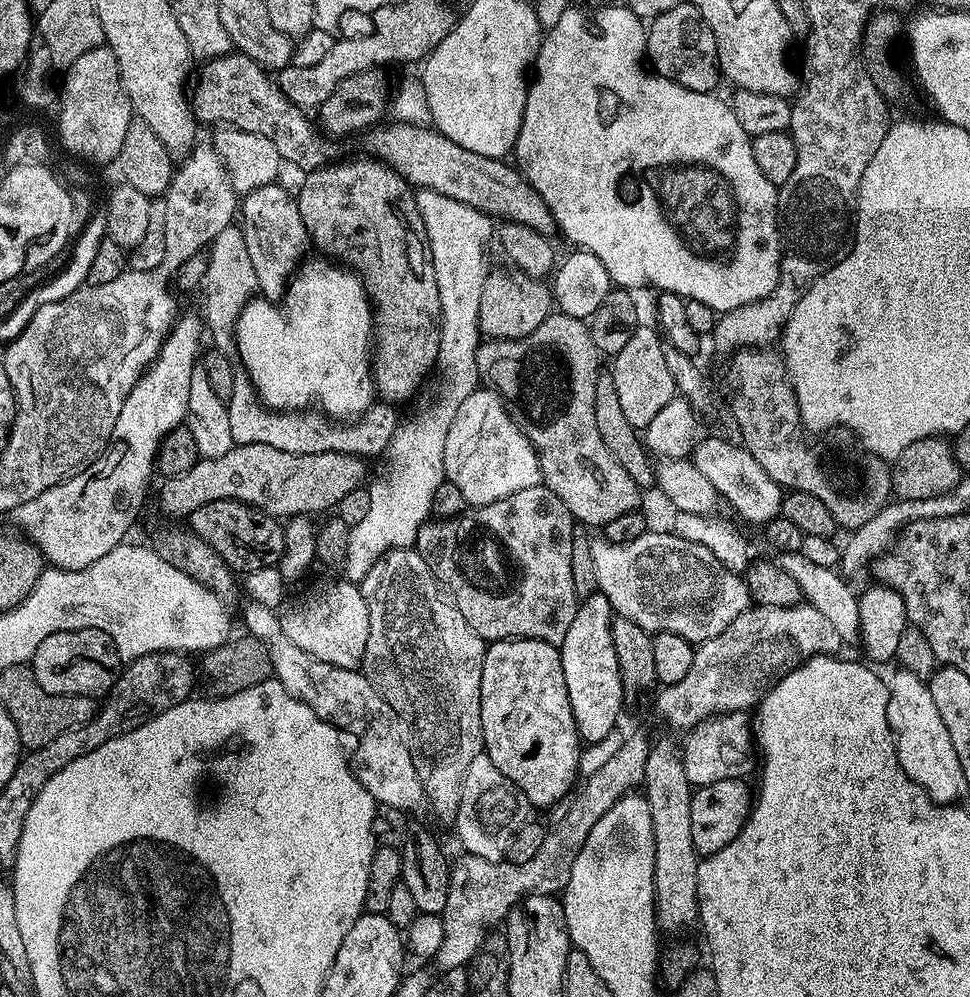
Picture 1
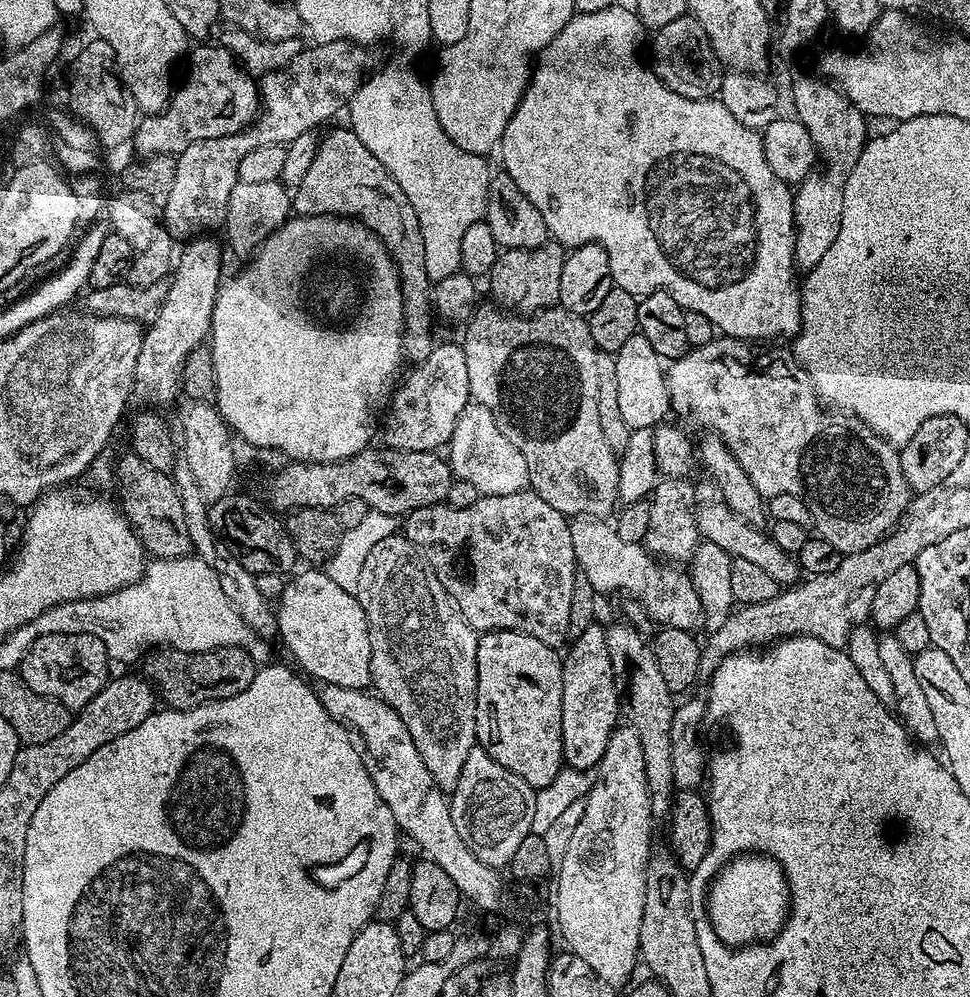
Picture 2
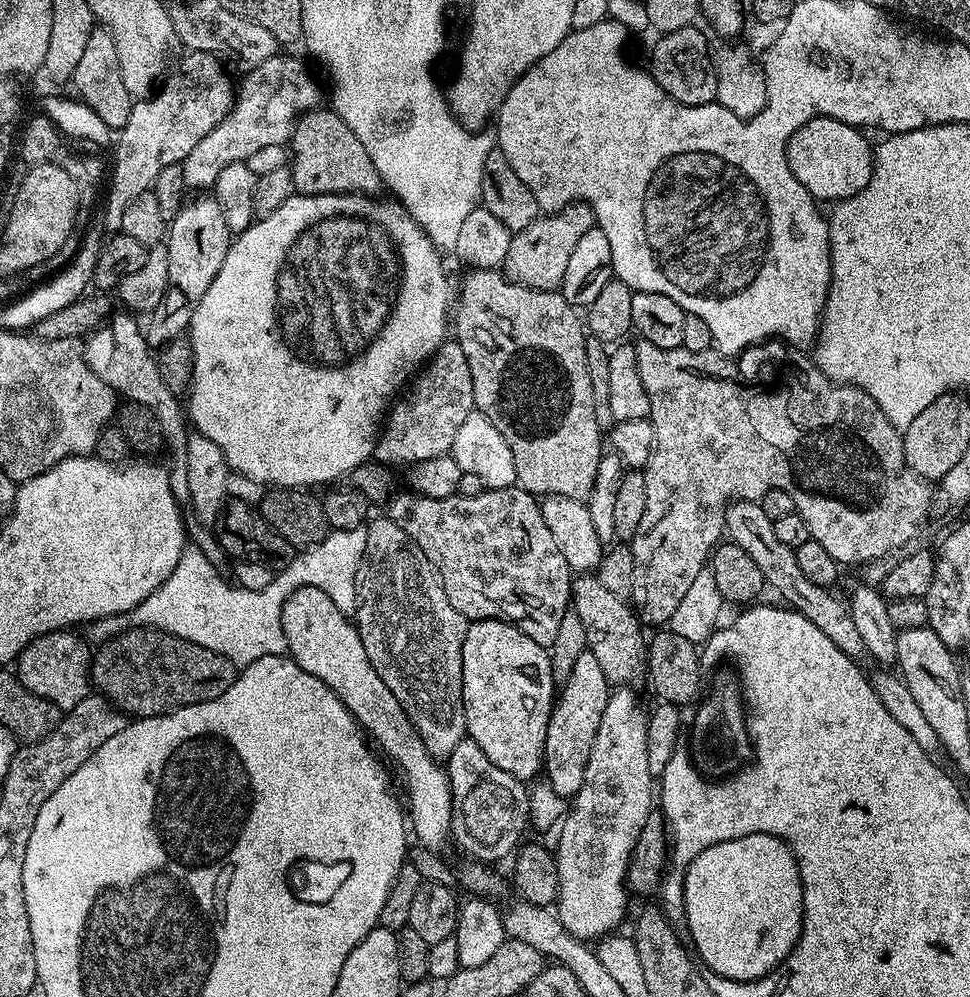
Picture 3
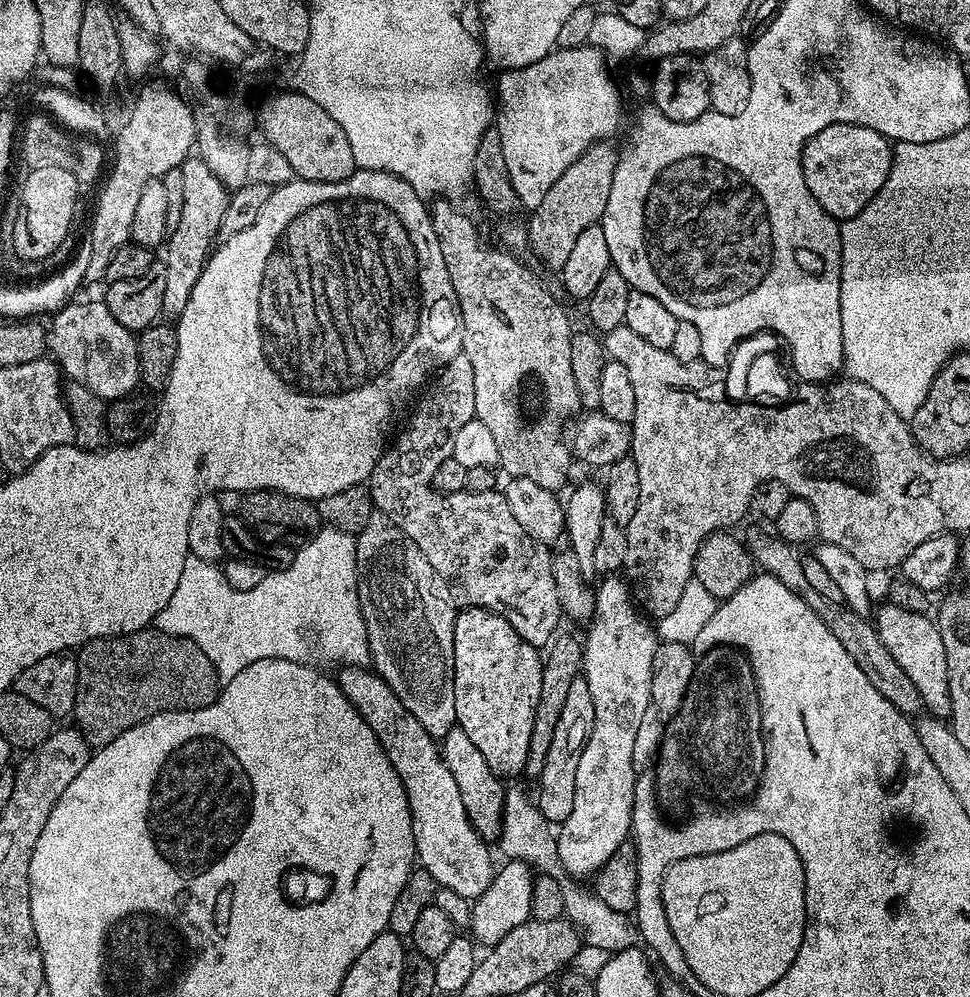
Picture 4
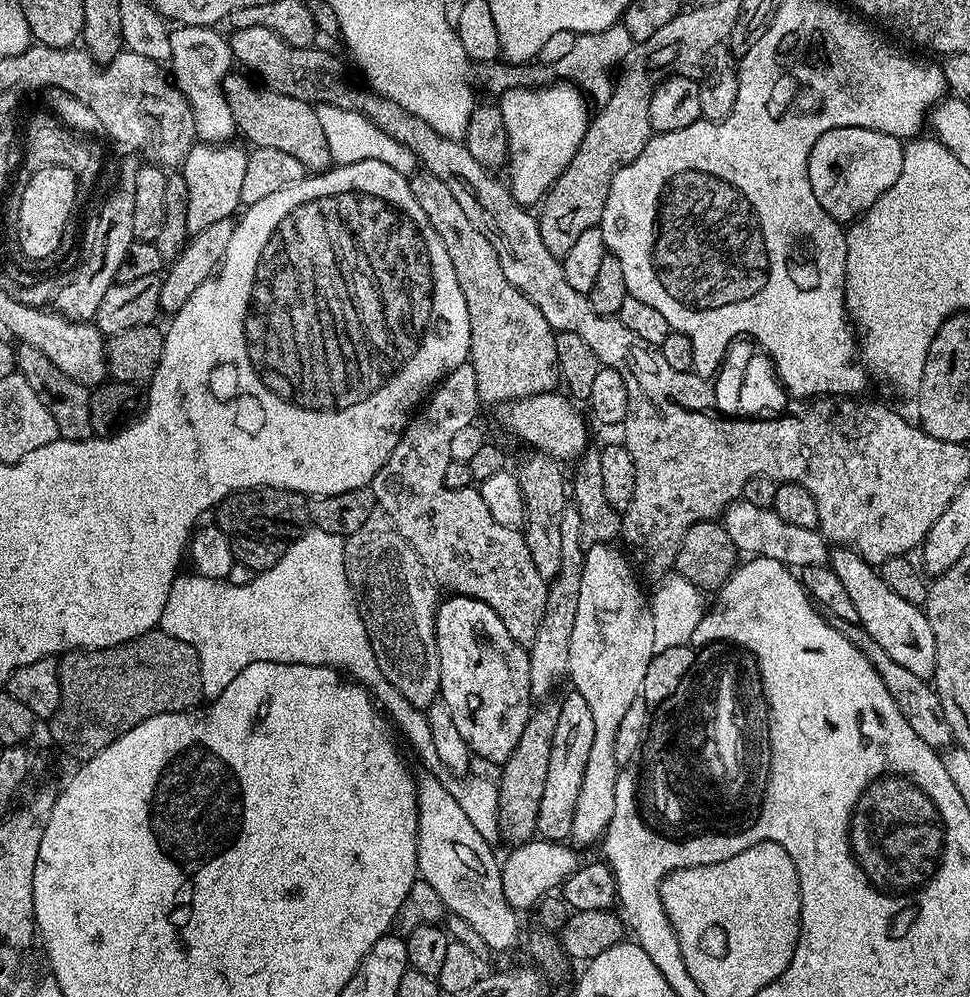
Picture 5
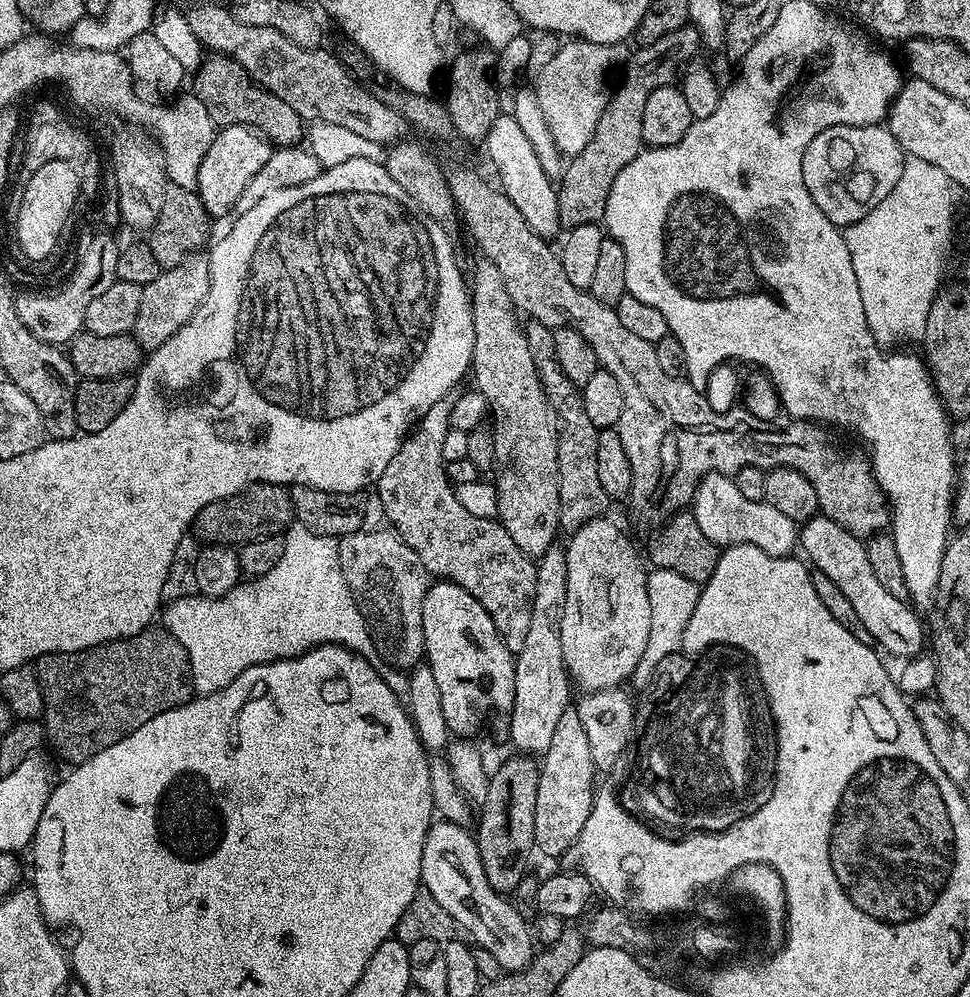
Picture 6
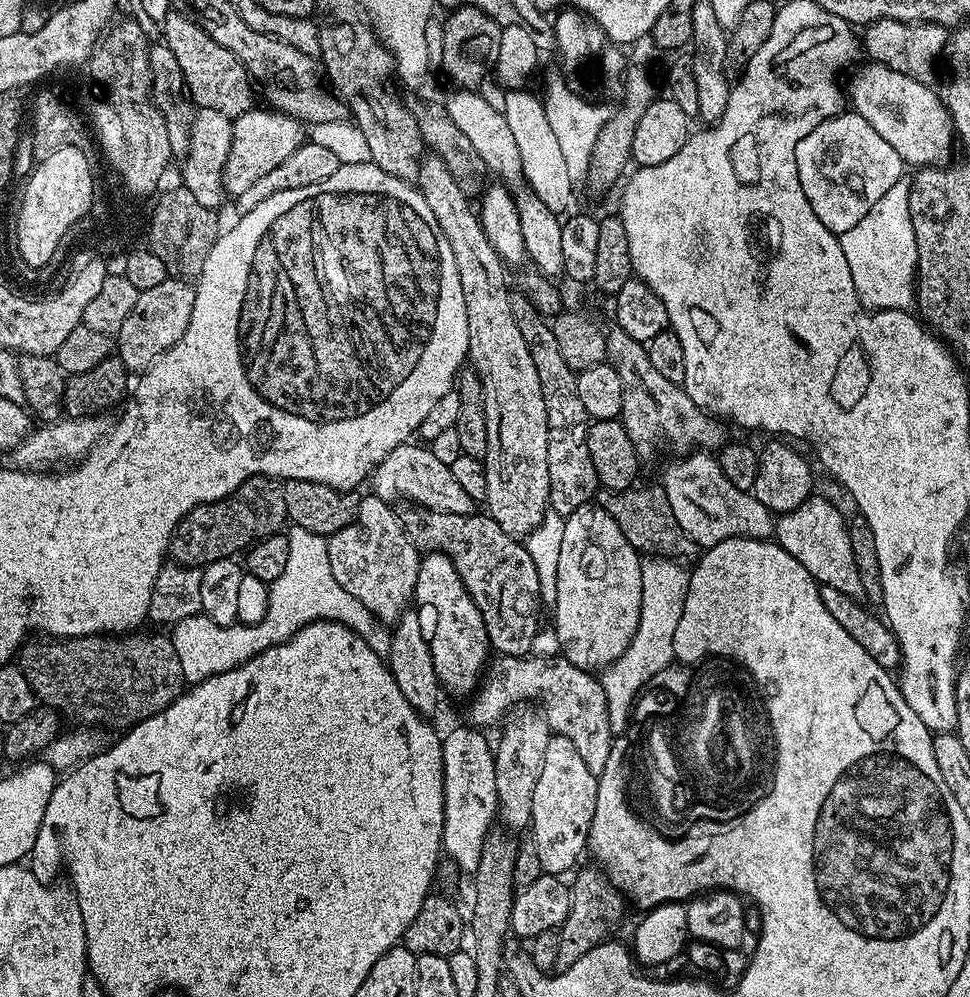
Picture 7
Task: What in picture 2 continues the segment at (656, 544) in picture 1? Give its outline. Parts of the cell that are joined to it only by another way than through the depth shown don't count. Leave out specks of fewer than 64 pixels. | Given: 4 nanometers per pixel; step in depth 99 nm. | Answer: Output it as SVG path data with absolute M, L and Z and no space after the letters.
M600 518L573 519L570 523L570 542L574 544L574 554L579 571L590 582L590 586L594 586L596 593L620 591L621 597L636 599L644 607L649 621L657 620L657 625L666 628L692 630L695 629L695 624L701 623L702 613L696 583L692 581L691 575L685 569L684 572L680 569L683 567L672 562L661 562L643 544L622 542L622 538L618 538L615 527Z

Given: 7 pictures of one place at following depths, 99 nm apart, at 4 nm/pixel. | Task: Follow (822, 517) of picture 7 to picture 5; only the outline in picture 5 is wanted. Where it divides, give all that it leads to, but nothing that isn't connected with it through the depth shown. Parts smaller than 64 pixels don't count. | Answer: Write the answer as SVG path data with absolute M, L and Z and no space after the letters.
M833 547L830 552L830 566L838 574L842 586L846 586L846 594L850 594L850 602L854 602L854 610L858 610L859 625L866 630L866 634L870 634L870 638L874 638L874 642L878 642L878 646L882 646L882 650L886 650L886 654L890 654L890 658L898 662L898 666L906 666L906 670L925 678L935 677L934 634L930 630L930 622L926 618L923 607L906 602L906 598L898 598L898 594L894 594L890 586L886 586L879 571L865 562L852 548Z

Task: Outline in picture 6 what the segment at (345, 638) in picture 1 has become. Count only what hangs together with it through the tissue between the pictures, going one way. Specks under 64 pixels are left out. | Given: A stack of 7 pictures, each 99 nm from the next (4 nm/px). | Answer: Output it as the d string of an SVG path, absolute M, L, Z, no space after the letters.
M437 819L426 834L426 842L422 846L422 874L420 882L423 891L430 893L434 902L454 918L457 929L468 931L467 939L473 945L482 950L490 952L495 957L504 972L519 972L525 968L534 955L534 936L530 931L529 921L522 918L520 911L516 909L515 903L507 895L501 894L486 882L486 870L482 870L482 858L478 854L475 835L465 829L463 823L456 824L452 820Z

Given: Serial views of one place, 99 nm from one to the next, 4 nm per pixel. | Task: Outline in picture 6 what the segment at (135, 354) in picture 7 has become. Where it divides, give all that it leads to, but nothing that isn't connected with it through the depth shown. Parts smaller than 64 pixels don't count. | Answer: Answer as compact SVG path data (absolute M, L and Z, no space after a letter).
M203 251L190 254L190 258L182 258L178 266L163 269L154 282L142 287L142 306L138 306L138 318L134 335L141 348L151 350L162 346L166 338L174 338L190 318L202 306L206 294L210 290L209 257Z

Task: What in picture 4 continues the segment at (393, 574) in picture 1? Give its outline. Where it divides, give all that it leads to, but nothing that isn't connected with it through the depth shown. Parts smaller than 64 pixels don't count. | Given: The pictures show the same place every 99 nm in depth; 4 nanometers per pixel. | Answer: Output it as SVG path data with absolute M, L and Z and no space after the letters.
M373 511L370 522L356 538L356 589L360 603L360 618L364 622L363 635L368 640L368 654L371 667L398 694L402 706L422 722L422 726L433 738L444 737L457 727L454 710L454 622L458 611L452 605L454 593L448 584L426 562L426 554L402 534L390 518Z

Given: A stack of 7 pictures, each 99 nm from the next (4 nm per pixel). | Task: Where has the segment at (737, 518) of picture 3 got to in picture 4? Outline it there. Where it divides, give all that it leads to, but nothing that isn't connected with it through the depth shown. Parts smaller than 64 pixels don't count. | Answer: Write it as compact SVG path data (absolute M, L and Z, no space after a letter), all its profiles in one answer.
M752 532L746 536L746 547L752 553L755 567L761 573L778 578L782 586L794 590L794 594L801 596L810 606L810 610L814 610L814 614L818 614L818 618L826 622L826 630L830 630L830 634L834 634L834 638L842 642L846 654L850 654L850 658L858 662L858 670L862 670L862 674L870 678L874 688L891 705L907 716L914 716L914 713L923 709L921 695L918 694L914 682L910 682L910 674L906 674L906 670L902 670L902 666L894 662L890 650L882 646L882 638L878 638L875 623L868 616L859 616L857 612L850 610L847 604L830 602L830 598L822 598L822 594L817 594L811 588L810 582L806 582L806 574L802 574L802 556L801 553L796 553L799 551L793 545L772 534L767 536L764 532Z

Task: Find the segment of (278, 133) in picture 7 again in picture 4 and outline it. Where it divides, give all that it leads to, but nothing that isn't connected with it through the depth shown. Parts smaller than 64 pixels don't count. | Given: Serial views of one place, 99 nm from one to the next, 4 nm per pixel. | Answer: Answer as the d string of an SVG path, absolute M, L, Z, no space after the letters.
M189 158L180 165L180 169L182 218L178 218L178 226L169 231L162 256L162 262L166 266L166 290L162 294L162 306L163 315L172 316L168 318L179 318L182 310L186 310L186 302L190 302L190 294L194 294L194 286L198 286L198 278L220 236L220 223L226 214L230 195L229 189L224 188L222 182L218 182L214 170L210 170L204 160Z

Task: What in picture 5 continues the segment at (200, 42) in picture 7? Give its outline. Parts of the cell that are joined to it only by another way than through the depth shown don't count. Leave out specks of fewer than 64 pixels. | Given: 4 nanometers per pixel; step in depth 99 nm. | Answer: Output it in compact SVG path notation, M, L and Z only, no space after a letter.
M240 70L229 72L224 79L224 93L226 102L230 104L230 114L234 114L237 133L241 137L244 135L249 145L283 150L293 158L298 158L298 162L302 162L302 166L312 174L326 172L333 167L330 146L313 105L290 98L290 94L278 94L273 88L258 86L255 79Z

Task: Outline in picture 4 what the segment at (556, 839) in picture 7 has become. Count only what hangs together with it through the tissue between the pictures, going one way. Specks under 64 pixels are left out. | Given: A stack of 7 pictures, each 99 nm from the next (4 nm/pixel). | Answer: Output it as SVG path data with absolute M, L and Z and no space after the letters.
M578 675L570 685L566 706L562 706L562 718L558 718L558 726L554 726L554 742L550 742L546 762L538 777L540 789L537 790L536 796L534 795L536 807L553 825L559 826L566 818L570 818L570 810L574 806L574 781L578 775L578 758L586 746L593 726L594 698L591 697L590 686L585 682L583 675Z

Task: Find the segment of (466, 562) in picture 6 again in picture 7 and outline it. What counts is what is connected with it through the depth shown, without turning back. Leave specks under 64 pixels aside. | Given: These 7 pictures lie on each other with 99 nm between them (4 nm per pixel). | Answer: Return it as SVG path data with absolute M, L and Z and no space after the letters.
M408 506L405 512L399 513L410 542L421 553L441 552L454 562L454 570L458 570L458 578L462 586L474 598L474 606L478 606L478 614L482 614L482 622L486 626L489 645L502 656L528 656L536 644L536 631L540 628L540 583L538 570L534 570L534 562L530 562L527 547L521 541L515 540L498 522L494 522L487 514L446 514L436 512L433 508Z

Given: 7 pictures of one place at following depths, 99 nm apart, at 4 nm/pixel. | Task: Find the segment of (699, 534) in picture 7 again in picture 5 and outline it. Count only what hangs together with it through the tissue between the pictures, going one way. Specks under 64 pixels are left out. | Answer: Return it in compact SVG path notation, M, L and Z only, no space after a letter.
M742 498L724 509L722 523L726 534L730 534L730 542L734 542L737 553L747 554L749 557L774 558L774 562L782 562L793 570L799 570L806 562L824 562L830 556L829 541L817 529L790 526L790 522L782 522L782 518L778 518L778 514L774 514L771 508L750 506L750 502Z

